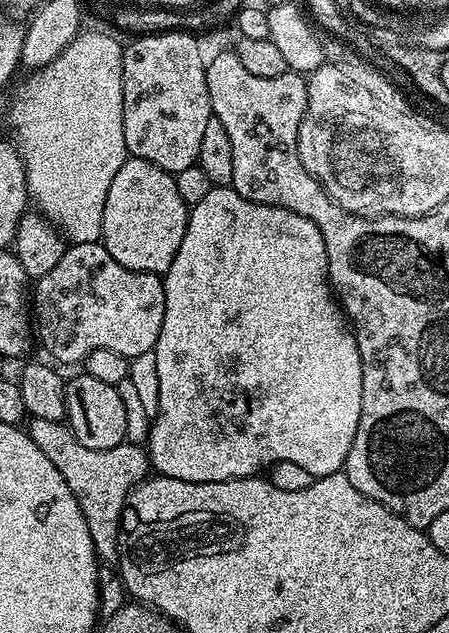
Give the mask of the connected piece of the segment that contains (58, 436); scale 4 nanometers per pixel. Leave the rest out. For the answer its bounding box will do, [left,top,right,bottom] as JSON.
[25,419,148,561]

